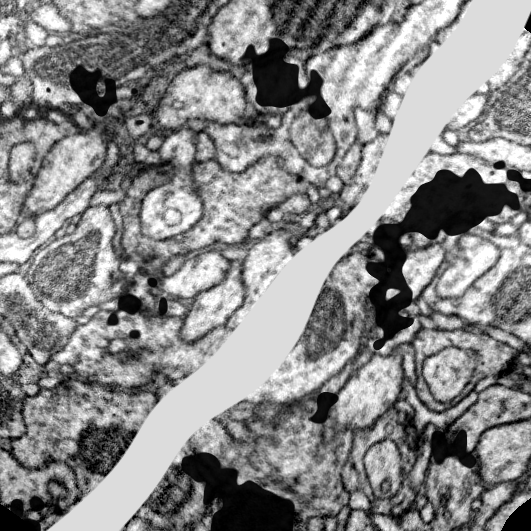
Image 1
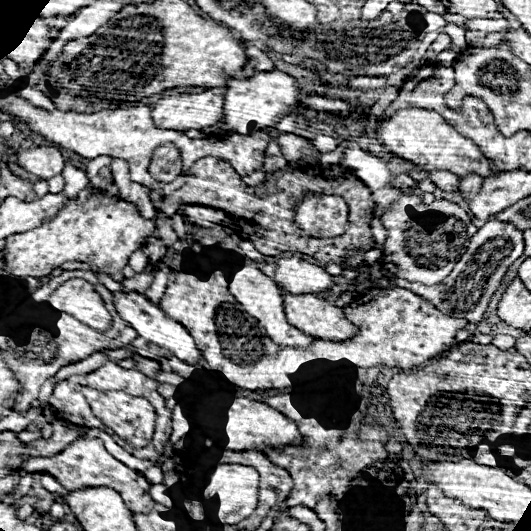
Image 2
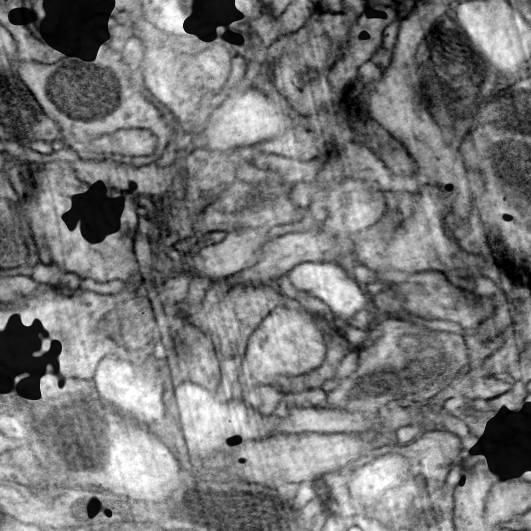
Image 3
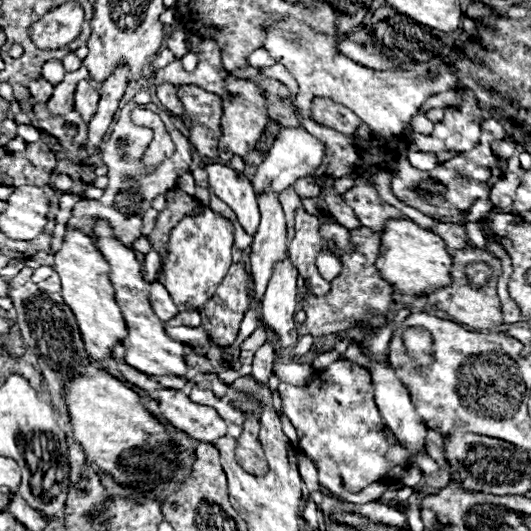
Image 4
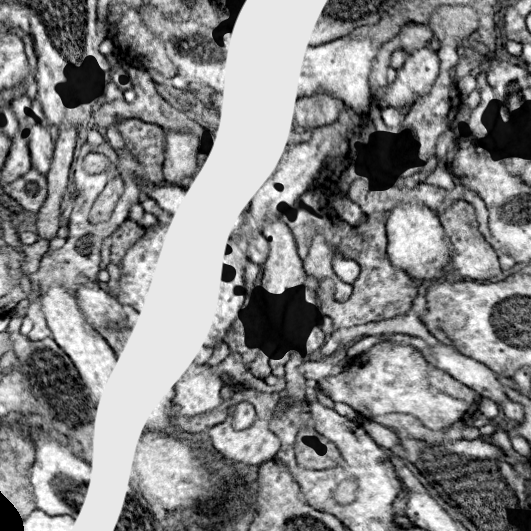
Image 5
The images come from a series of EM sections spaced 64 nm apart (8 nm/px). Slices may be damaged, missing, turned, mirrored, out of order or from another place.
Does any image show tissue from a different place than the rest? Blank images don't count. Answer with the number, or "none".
none

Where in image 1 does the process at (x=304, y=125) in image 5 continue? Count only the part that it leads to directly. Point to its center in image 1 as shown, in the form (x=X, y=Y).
(x=238, y=431)

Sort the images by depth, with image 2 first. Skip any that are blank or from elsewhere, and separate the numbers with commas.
2, 1, 3, 4, 5

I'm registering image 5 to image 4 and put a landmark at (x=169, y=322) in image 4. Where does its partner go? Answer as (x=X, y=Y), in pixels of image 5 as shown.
(x=204, y=366)

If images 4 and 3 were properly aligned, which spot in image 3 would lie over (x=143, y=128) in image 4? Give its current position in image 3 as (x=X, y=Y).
(x=439, y=353)

